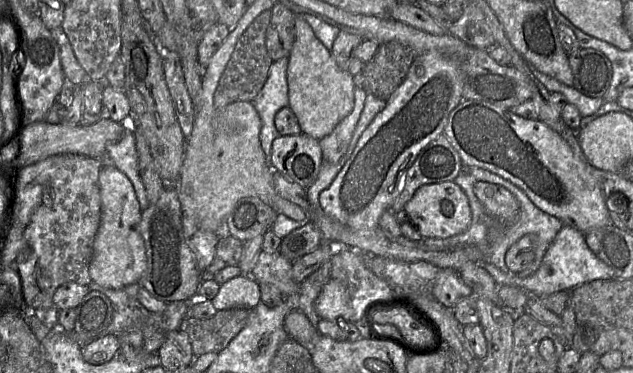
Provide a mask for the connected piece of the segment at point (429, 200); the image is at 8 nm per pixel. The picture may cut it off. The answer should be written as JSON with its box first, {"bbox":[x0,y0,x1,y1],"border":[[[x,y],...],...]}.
{"bbox":[403,181,471,238],"border":[[[454,181],[420,186],[403,208],[422,238],[449,238],[463,233],[470,224],[471,211],[465,192]]]}

